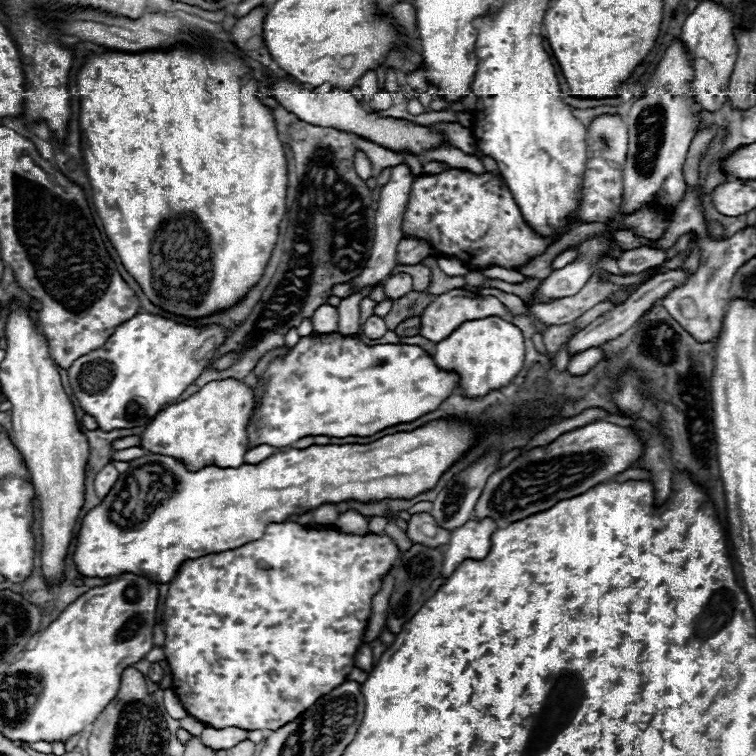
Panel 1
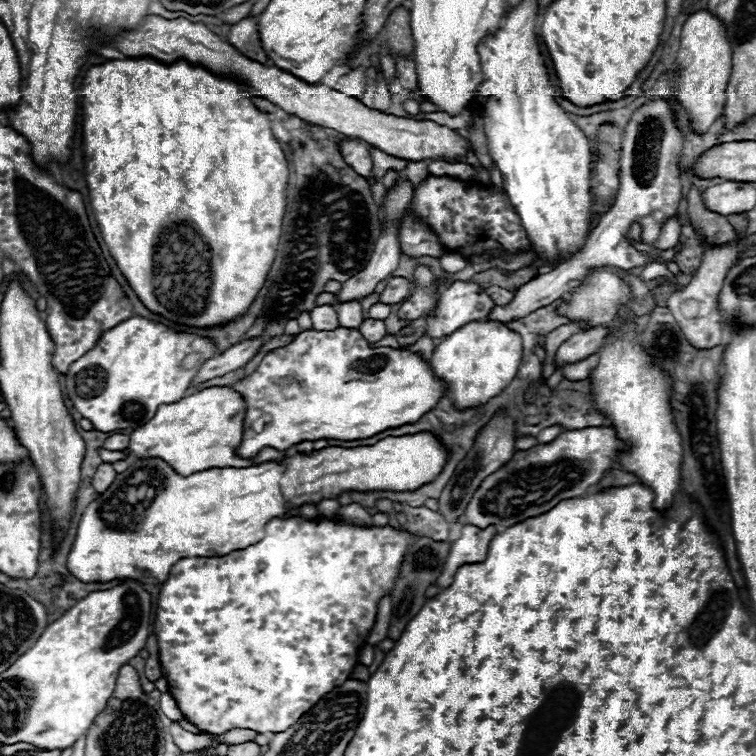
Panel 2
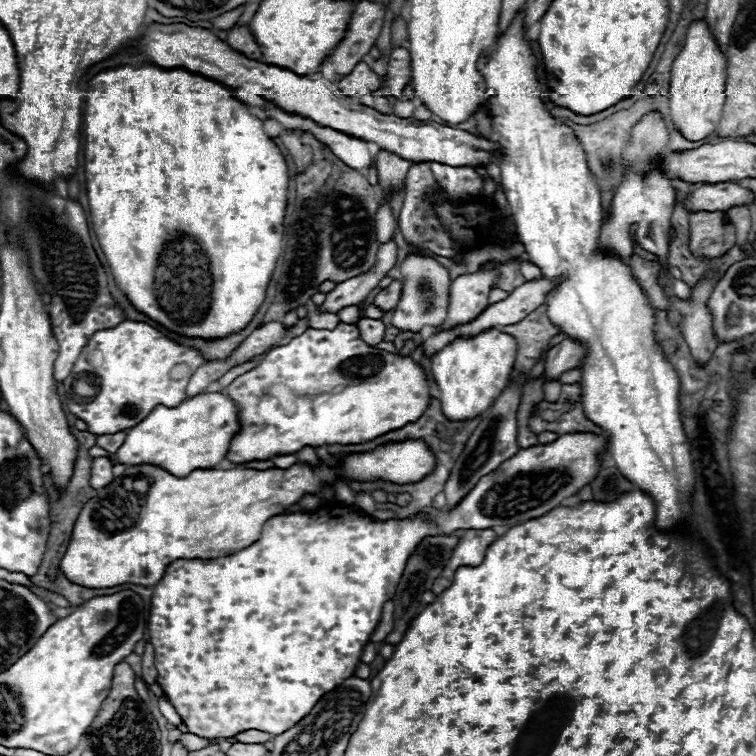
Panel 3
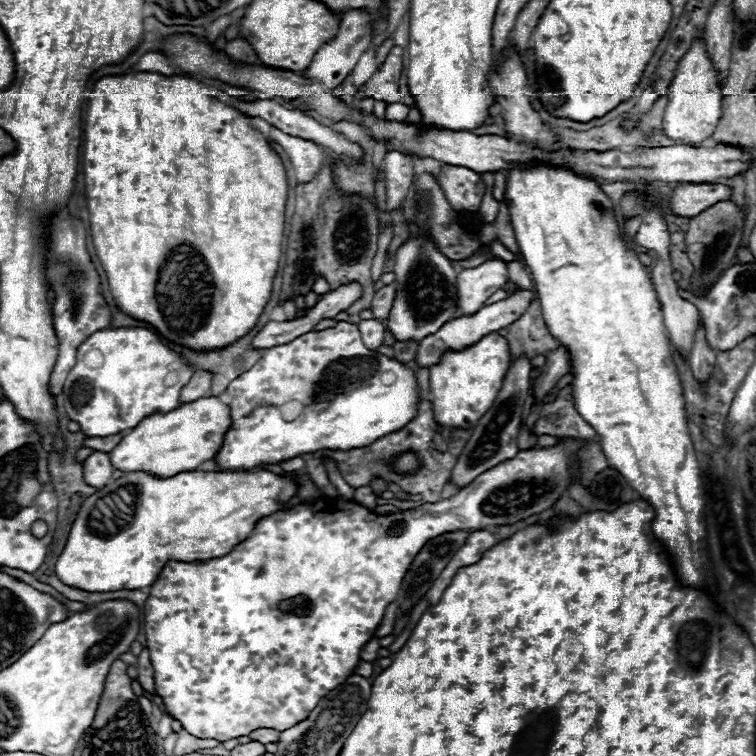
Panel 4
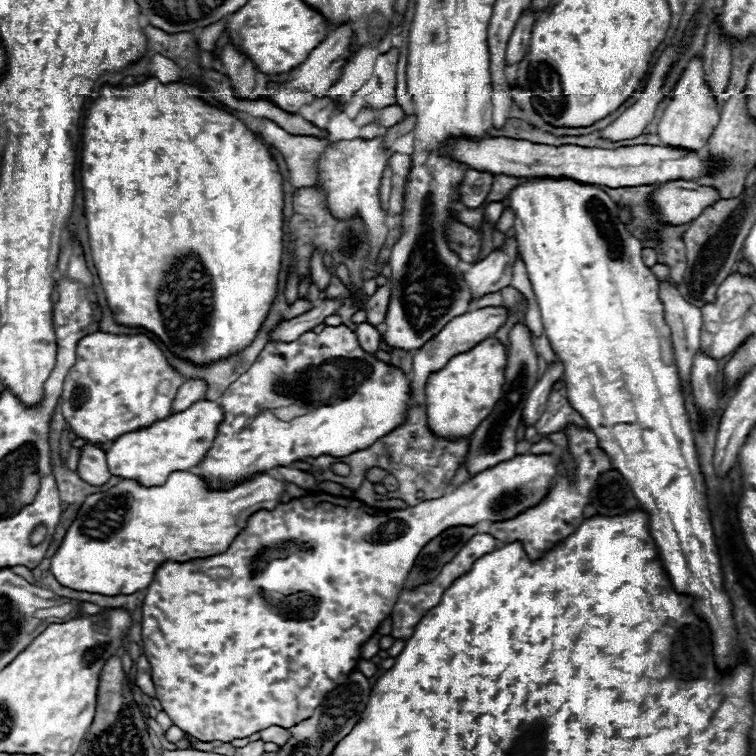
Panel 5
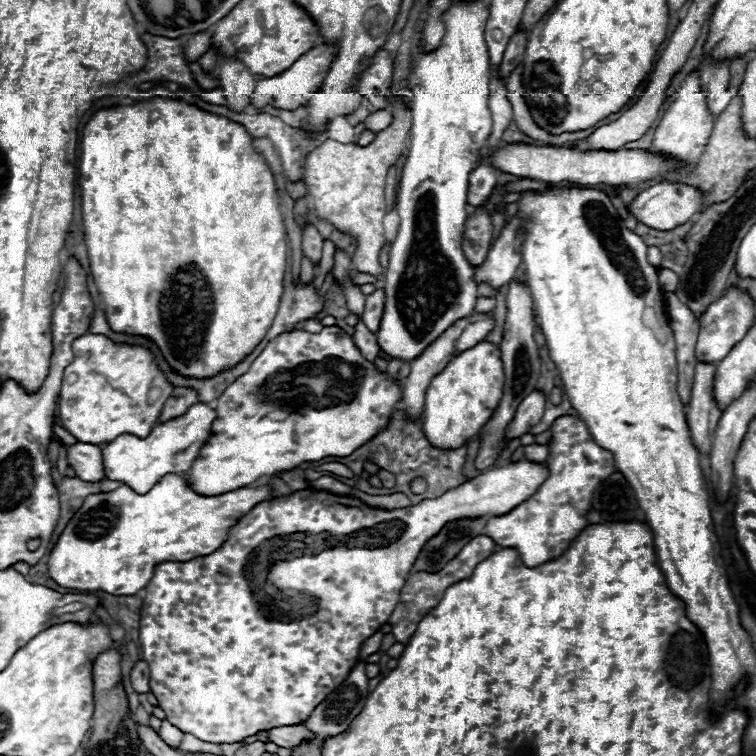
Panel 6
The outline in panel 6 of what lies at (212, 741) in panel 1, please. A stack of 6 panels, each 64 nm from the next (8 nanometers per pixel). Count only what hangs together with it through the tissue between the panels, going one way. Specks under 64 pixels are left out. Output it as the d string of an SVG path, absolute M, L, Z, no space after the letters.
M296 724L296 726L282 726L282 728L272 728L268 730L268 738L270 742L284 746L284 748L292 748L298 746L304 740L312 740L316 738L304 724Z

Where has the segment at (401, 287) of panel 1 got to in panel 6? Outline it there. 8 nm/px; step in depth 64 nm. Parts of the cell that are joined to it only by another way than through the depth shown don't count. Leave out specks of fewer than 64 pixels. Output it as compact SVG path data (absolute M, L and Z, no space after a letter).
M380 288L380 290L366 296L366 306L364 306L362 320L364 320L364 324L370 332L378 332L382 312L384 312L384 290Z

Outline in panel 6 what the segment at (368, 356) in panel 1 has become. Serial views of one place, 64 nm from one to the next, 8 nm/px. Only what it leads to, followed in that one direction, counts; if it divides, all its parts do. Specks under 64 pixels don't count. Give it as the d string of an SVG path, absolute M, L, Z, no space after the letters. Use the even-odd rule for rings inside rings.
M324 326L318 334L310 334L306 330L284 332L272 338L250 370L230 384L216 400L216 420L212 422L210 438L198 452L190 470L184 474L184 480L196 494L214 496L248 486L262 476L294 470L304 462L316 462L326 456L348 456L386 426L398 400L400 386L376 372L374 364L362 358L352 336L342 328ZM274 410L288 410L288 418L268 418Z

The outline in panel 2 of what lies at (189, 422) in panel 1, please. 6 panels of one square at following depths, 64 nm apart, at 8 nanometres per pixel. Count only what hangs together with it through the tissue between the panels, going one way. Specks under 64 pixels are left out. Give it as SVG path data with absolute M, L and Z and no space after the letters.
M230 386L204 388L192 396L182 398L176 404L158 406L156 414L146 424L142 424L140 428L136 428L130 434L130 442L124 448L126 458L134 458L134 460L138 460L138 458L162 458L166 464L170 464L182 476L190 476L192 472L208 470L208 468L246 468L255 465L249 459L238 458L234 452L238 442L242 440L244 414L246 414L246 404L240 398L240 394L234 392Z

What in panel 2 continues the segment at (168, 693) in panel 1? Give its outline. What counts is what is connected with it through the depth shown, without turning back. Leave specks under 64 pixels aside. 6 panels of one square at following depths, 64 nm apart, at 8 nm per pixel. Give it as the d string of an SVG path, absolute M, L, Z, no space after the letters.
M164 692L164 694L160 696L160 710L162 710L172 722L180 722L180 720L182 720L182 714L180 714L178 706L176 706L174 698L172 698L168 692Z

